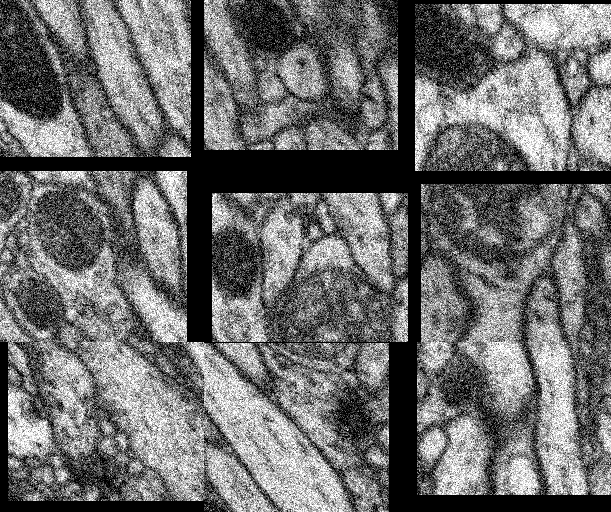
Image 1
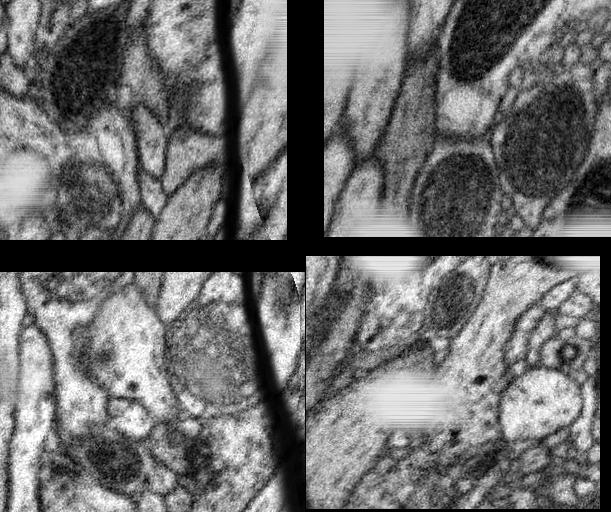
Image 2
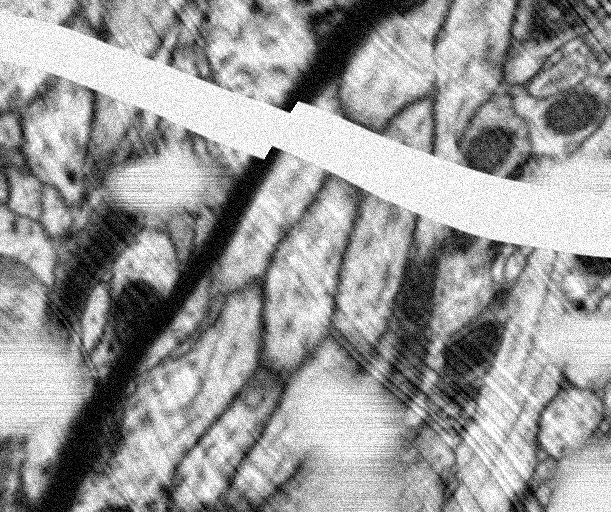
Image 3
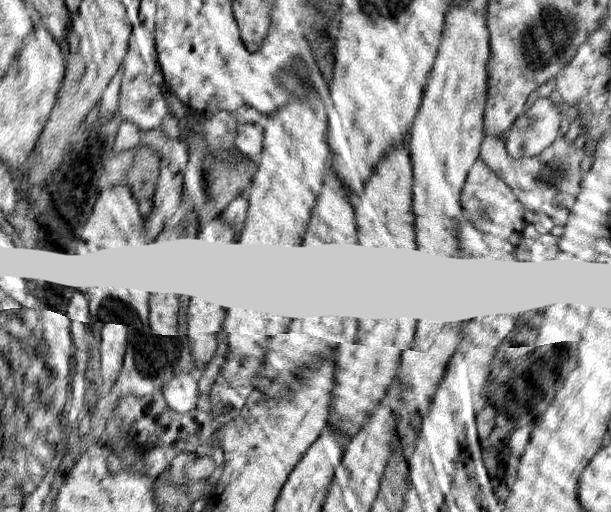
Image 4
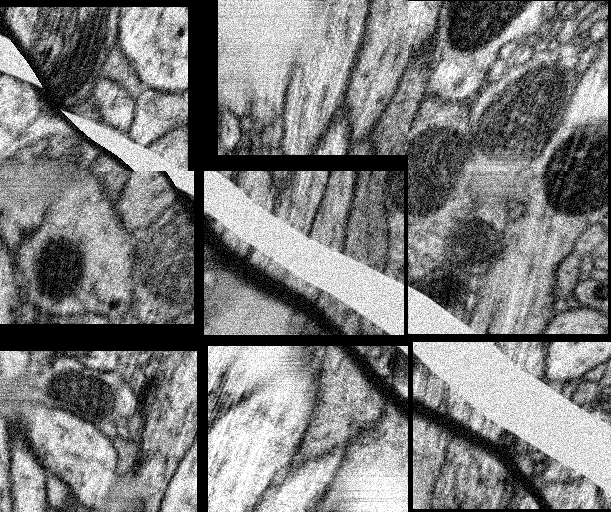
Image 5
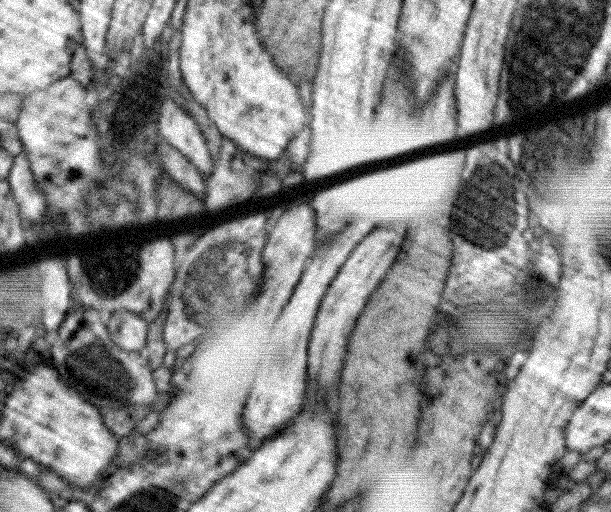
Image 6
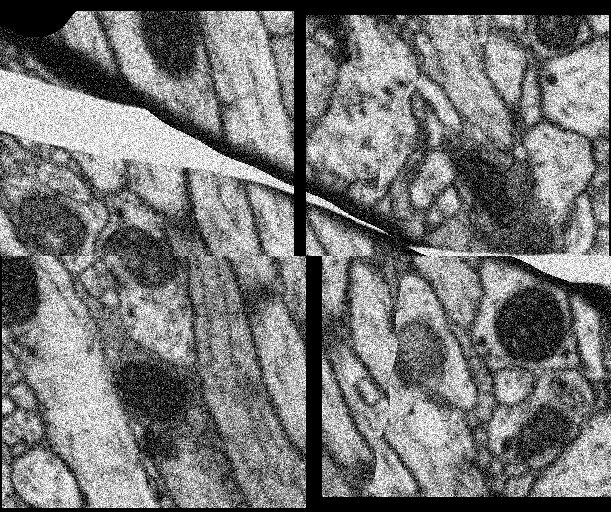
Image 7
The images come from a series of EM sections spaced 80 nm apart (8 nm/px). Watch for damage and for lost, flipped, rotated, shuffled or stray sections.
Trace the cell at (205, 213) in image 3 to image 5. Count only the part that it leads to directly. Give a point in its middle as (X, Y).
(157, 114)

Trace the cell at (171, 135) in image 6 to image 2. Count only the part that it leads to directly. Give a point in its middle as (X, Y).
(153, 138)

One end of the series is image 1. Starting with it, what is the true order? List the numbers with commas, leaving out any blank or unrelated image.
1, 2, 5, 6, 7, 3, 4

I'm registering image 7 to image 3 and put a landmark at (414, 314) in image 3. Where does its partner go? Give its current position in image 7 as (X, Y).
(208, 287)

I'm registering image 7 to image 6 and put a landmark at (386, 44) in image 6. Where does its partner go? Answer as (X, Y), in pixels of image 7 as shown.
(221, 96)

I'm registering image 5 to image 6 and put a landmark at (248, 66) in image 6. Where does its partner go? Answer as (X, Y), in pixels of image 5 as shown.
(176, 18)

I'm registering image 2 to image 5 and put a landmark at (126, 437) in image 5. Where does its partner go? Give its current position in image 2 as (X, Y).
(151, 508)

